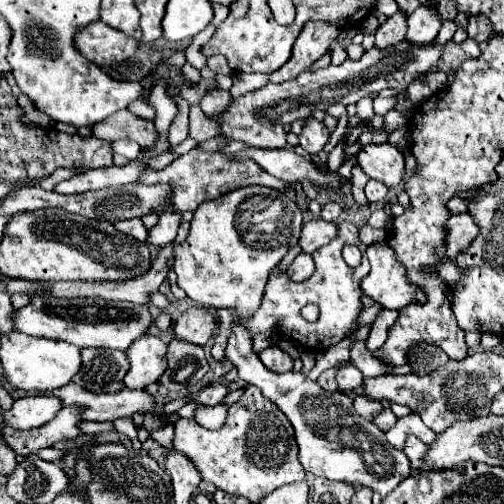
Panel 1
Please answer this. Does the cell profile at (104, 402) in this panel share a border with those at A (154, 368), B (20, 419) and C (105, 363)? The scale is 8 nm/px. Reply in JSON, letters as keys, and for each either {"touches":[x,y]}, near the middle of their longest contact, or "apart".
{"A":{"touches":[133,389]},"B":{"touches":[57,398]},"C":{"touches":[94,392]}}

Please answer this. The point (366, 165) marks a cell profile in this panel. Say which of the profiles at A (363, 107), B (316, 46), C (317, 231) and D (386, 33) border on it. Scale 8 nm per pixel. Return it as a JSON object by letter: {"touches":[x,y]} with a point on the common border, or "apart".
{"A":"apart","B":"apart","C":"apart","D":"apart"}

